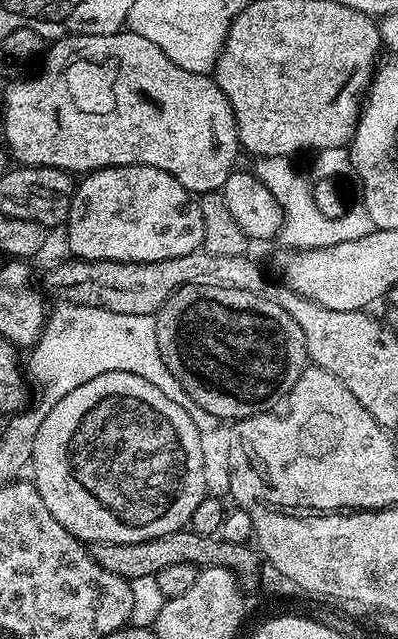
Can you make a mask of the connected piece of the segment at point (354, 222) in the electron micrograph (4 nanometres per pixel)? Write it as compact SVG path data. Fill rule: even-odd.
M263 156L256 161L257 168L255 167L255 175L263 182L263 186L267 186L267 190L271 190L285 215L279 240L280 243L285 243L282 245L286 249L330 248L341 242L358 240L363 238L363 234L373 231L371 214L367 214L360 202L350 203L339 218L327 218L327 214L323 214L319 206L315 206L311 180L293 163L288 156Z

